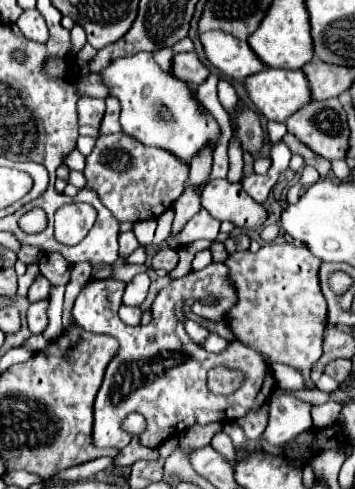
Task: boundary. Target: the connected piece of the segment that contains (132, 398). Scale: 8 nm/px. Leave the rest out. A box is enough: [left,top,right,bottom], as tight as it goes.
[73,263,275,449]

